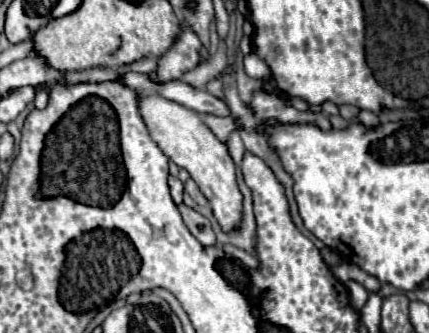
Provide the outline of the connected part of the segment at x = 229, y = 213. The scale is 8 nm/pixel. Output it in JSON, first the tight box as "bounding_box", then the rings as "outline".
{"bounding_box":[61,68,243,230],"outline":[[[111,68],[63,72],[61,78],[65,80],[65,84],[119,80],[119,82],[123,82],[129,88],[145,92],[145,94],[137,94],[139,96],[139,114],[141,114],[141,118],[143,118],[143,122],[145,122],[153,142],[161,148],[161,152],[169,160],[173,160],[179,168],[185,168],[191,174],[191,178],[197,182],[201,192],[207,196],[207,200],[209,200],[209,204],[213,208],[213,214],[219,220],[223,230],[231,230],[231,228],[235,228],[239,224],[243,196],[241,196],[241,192],[237,188],[237,182],[235,182],[235,164],[233,164],[231,156],[227,154],[227,146],[221,140],[215,138],[215,134],[207,128],[207,124],[199,116],[199,114],[227,116],[229,108],[227,108],[227,104],[223,100],[215,98],[207,90],[197,90],[197,88],[185,84],[183,80],[155,82],[147,74],[137,74],[137,72],[119,74],[117,70],[111,70]]]}

